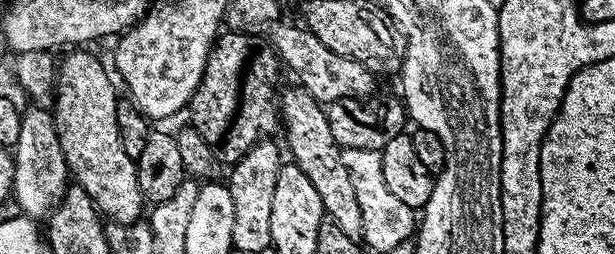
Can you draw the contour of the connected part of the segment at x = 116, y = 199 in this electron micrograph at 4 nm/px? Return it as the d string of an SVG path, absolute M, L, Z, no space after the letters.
M69 50L64 68L61 71L59 68L58 86L54 91L56 135L71 178L92 198L96 210L101 216L108 218L109 215L113 224L127 225L145 214L146 200L140 192L135 162L126 157L118 137L116 87L108 80L107 69L88 51L91 50Z

